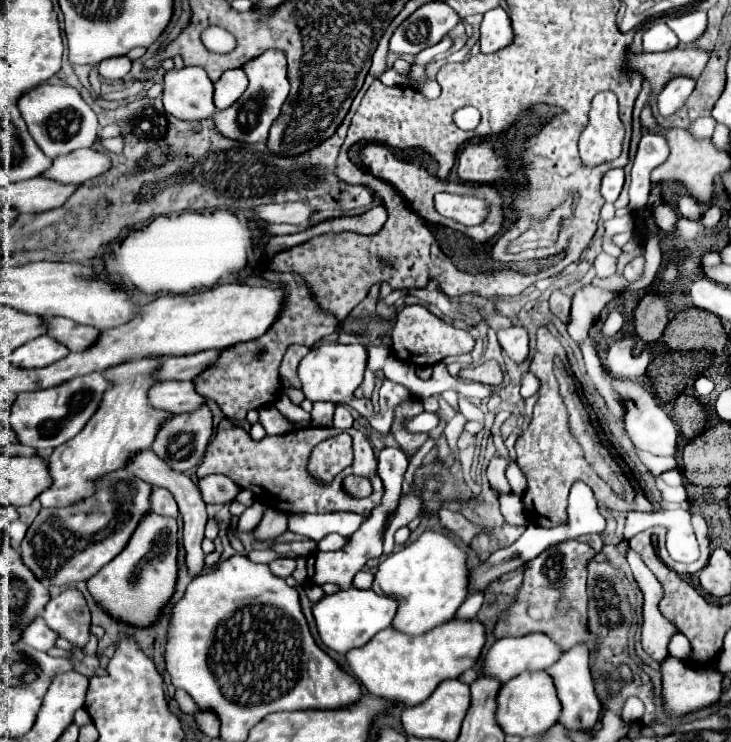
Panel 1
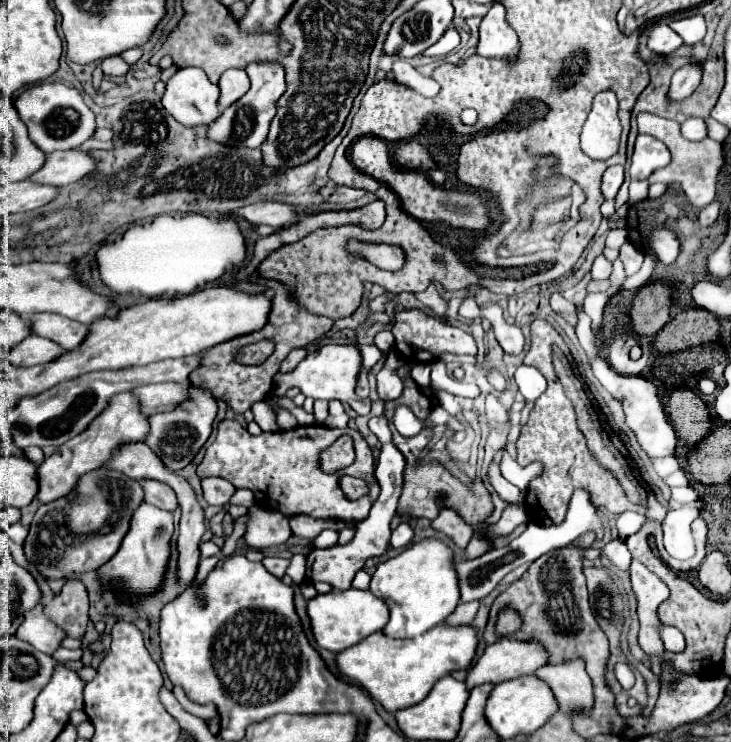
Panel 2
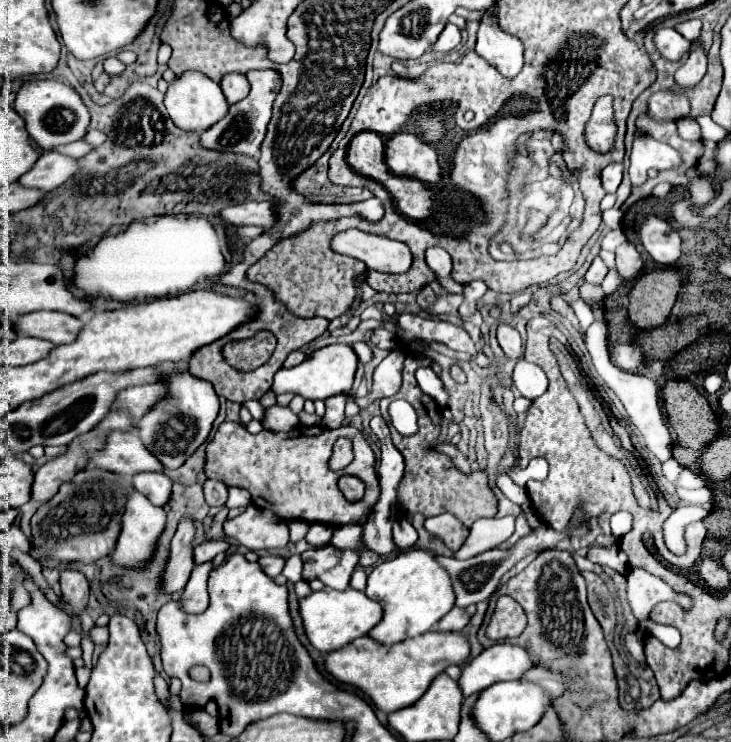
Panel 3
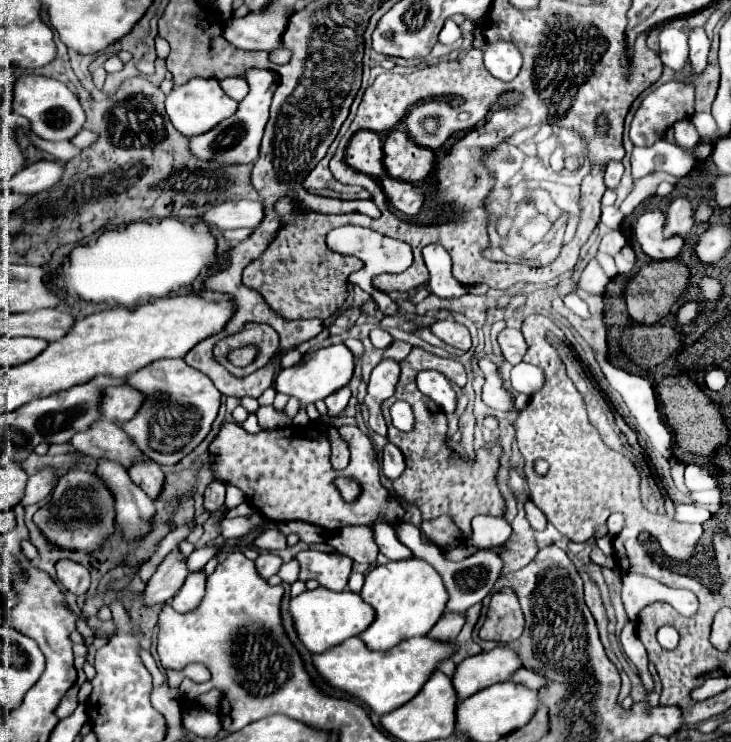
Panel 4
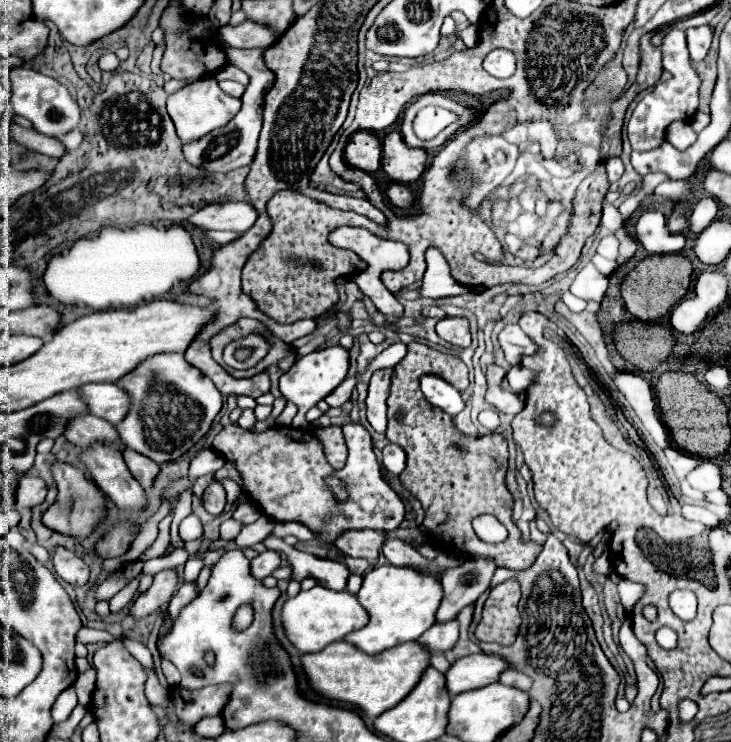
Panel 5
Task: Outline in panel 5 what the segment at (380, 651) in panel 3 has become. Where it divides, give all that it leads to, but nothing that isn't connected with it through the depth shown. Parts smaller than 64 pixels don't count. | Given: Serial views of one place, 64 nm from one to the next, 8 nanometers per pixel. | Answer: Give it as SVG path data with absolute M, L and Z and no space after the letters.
M332 642L320 652L304 654L300 662L312 692L330 702L350 704L374 720L388 708L396 706L412 690L428 666L428 658L430 654L424 652L424 648L416 642L398 644L374 656L364 654L348 642Z

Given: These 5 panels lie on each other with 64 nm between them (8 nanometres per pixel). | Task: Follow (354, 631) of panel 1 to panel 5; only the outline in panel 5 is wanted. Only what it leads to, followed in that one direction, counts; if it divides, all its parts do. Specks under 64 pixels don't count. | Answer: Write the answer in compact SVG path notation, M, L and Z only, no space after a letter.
M320 584L312 590L302 590L298 596L288 598L282 606L282 628L286 638L294 644L296 650L302 654L306 652L320 652L324 646L342 640L348 632L362 628L368 622L368 614L360 608L358 598L346 590L334 592Z

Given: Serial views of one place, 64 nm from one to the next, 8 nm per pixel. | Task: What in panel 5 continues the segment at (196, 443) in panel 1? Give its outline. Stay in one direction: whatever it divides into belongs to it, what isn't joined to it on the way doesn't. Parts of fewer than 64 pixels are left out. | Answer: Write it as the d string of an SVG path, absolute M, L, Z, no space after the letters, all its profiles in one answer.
M162 352L142 360L132 372L122 376L116 386L130 396L130 410L126 418L116 424L120 440L124 440L126 448L148 456L156 464L172 462L192 448L208 432L222 408L222 394L208 376L184 360L182 352Z

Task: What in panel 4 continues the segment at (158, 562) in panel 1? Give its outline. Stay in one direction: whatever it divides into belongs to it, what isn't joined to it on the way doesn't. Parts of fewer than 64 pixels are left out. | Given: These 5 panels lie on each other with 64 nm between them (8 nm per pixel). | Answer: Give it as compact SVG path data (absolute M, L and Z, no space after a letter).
M96 460L96 476L100 476L114 494L116 520L124 528L124 534L130 538L146 534L156 512L146 492L130 480L128 472L124 472L120 464L108 464L108 460Z

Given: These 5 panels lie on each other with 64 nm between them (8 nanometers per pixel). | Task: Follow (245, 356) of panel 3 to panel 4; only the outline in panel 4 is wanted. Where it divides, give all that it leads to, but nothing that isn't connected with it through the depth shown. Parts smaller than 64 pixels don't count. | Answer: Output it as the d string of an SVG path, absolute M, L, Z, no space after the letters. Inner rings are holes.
M247 323L236 336L226 336L226 338L218 340L218 344L214 348L214 356L234 376L248 376L248 374L260 370L266 362L270 362L276 356L278 348L280 348L278 344L280 344L278 334L271 326L268 324ZM244 344L256 344L260 348L260 354L250 366L236 368L226 360L226 354L228 354L230 348L238 348L238 346L244 346Z

